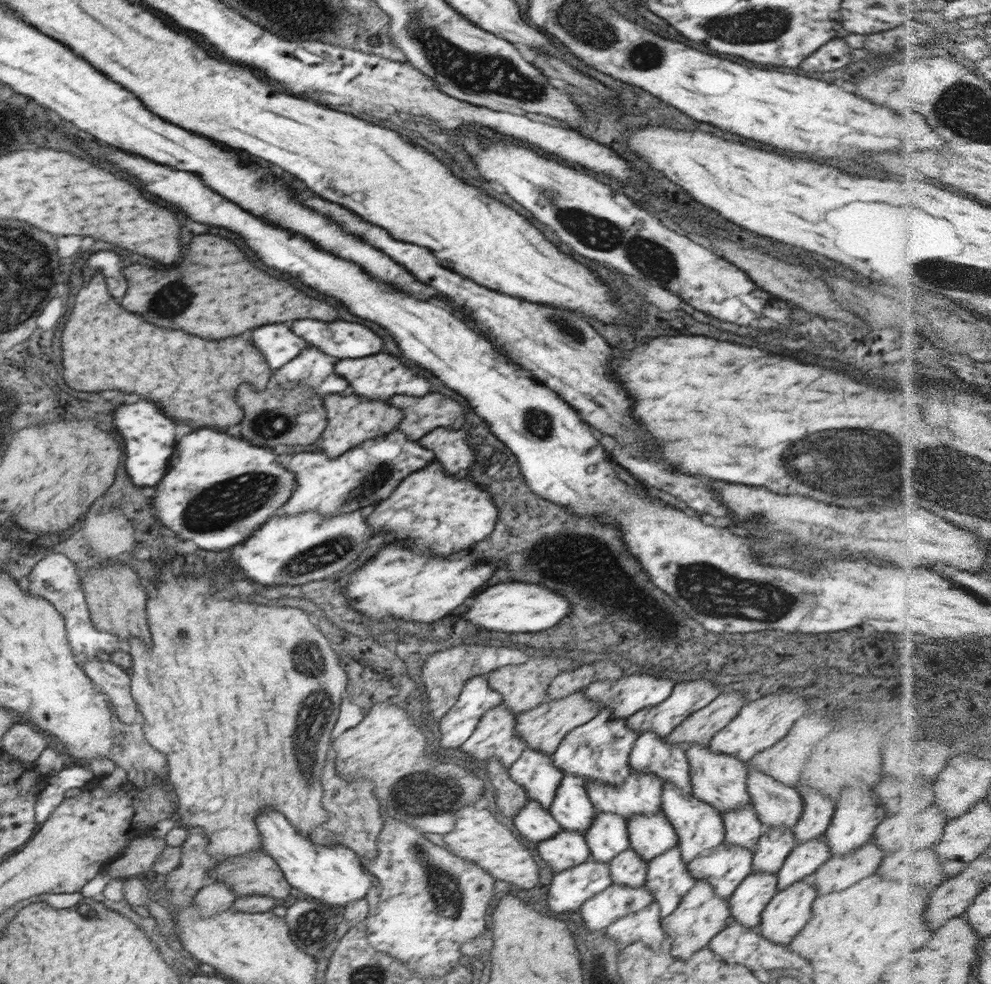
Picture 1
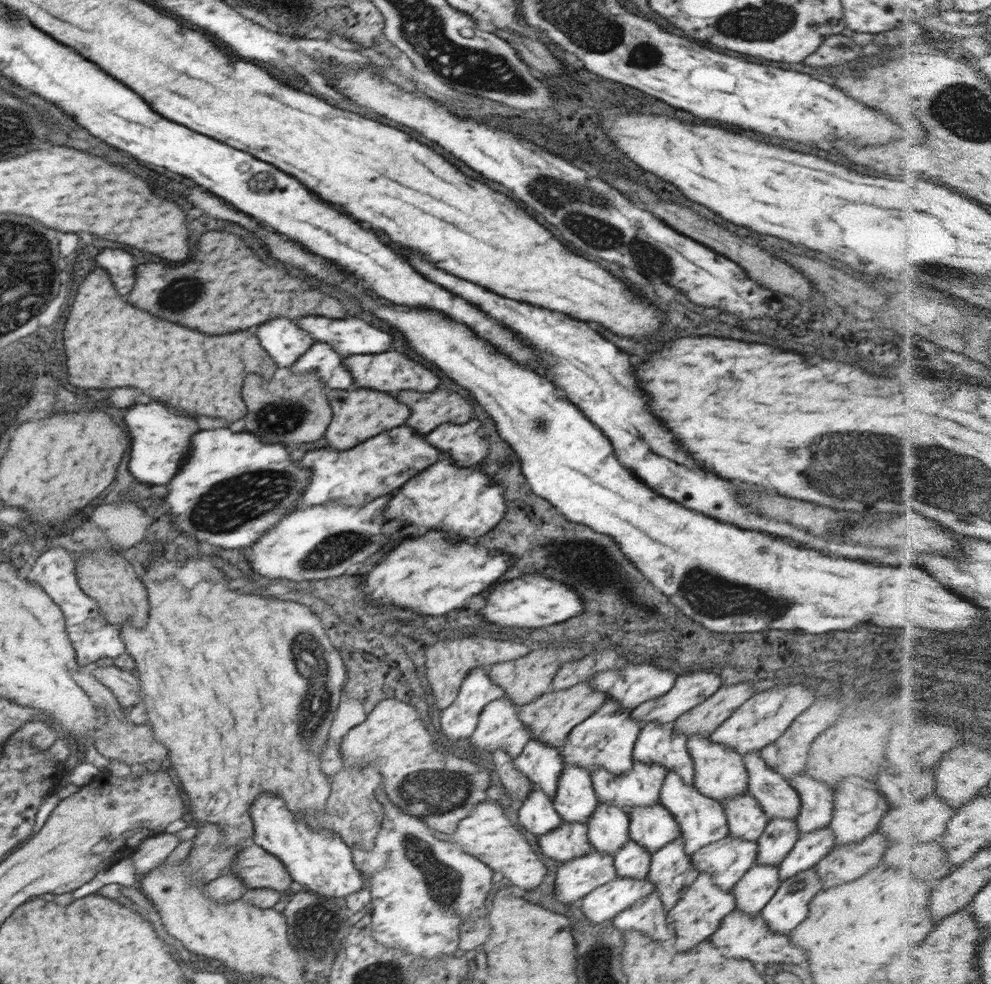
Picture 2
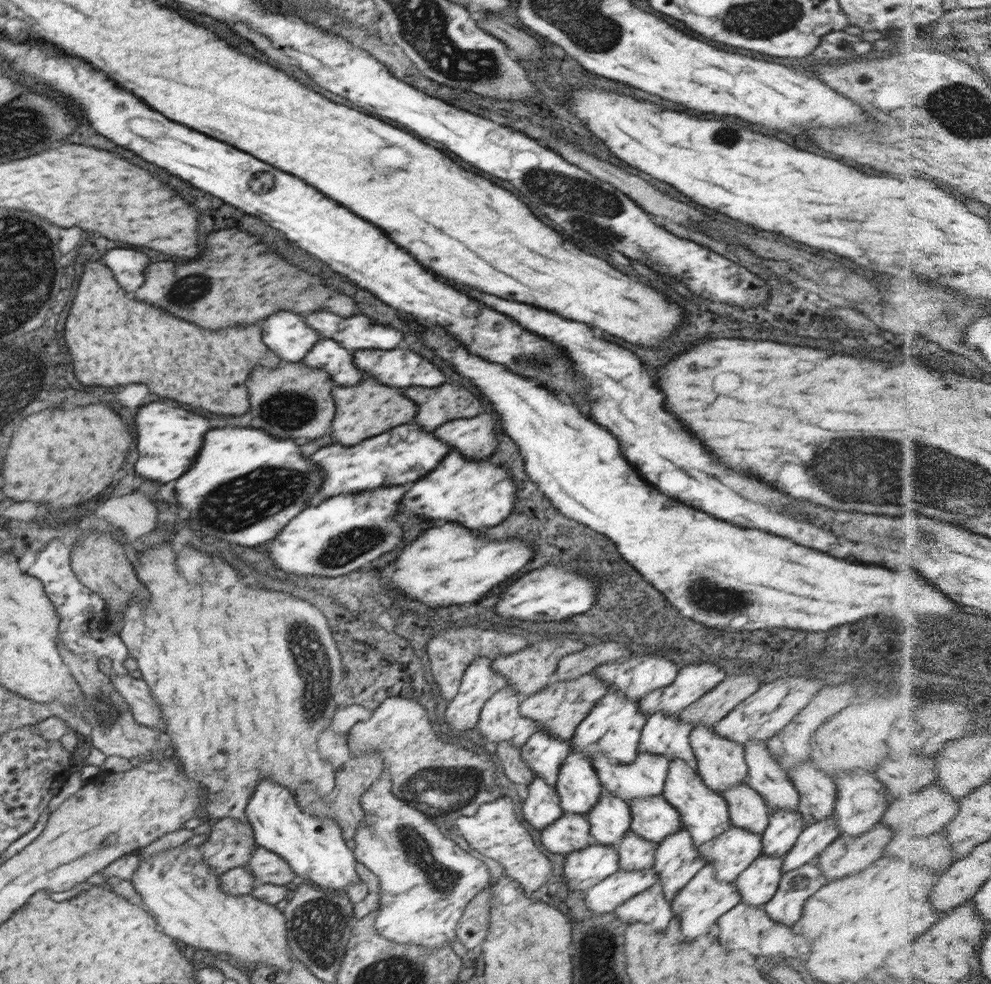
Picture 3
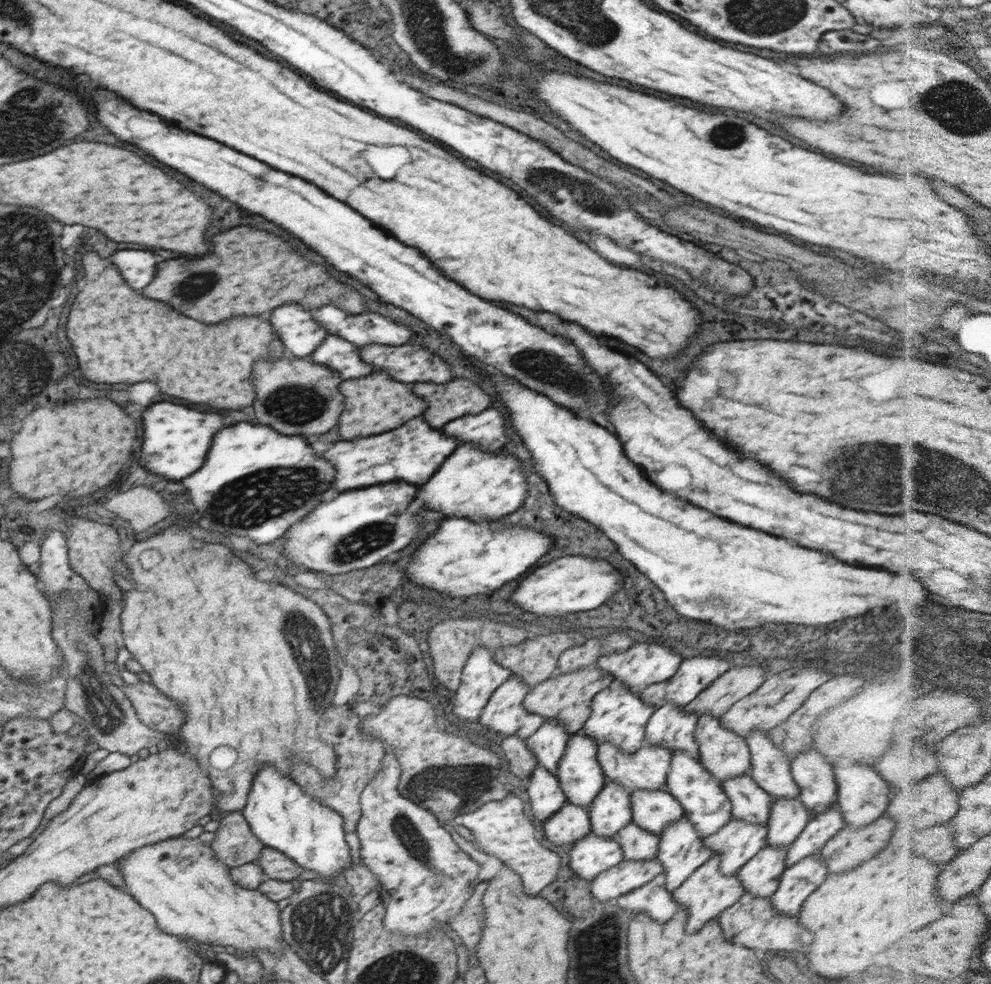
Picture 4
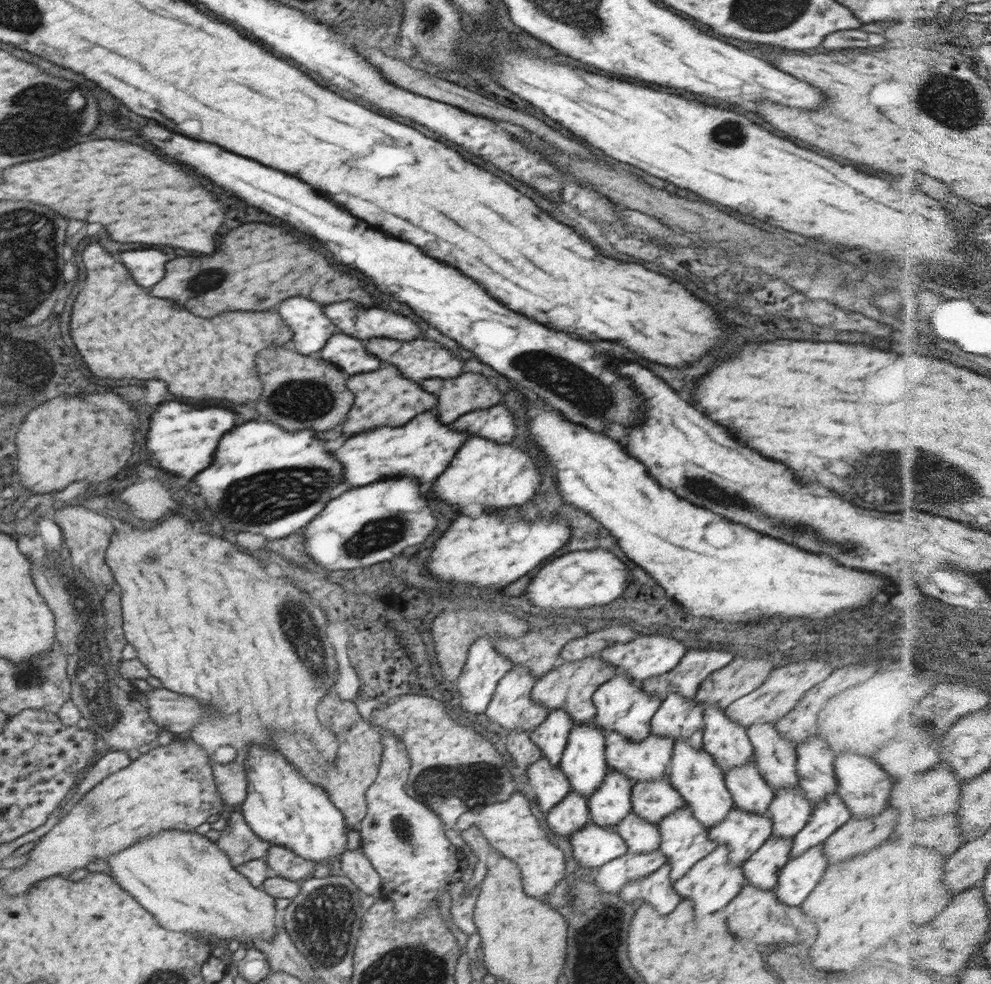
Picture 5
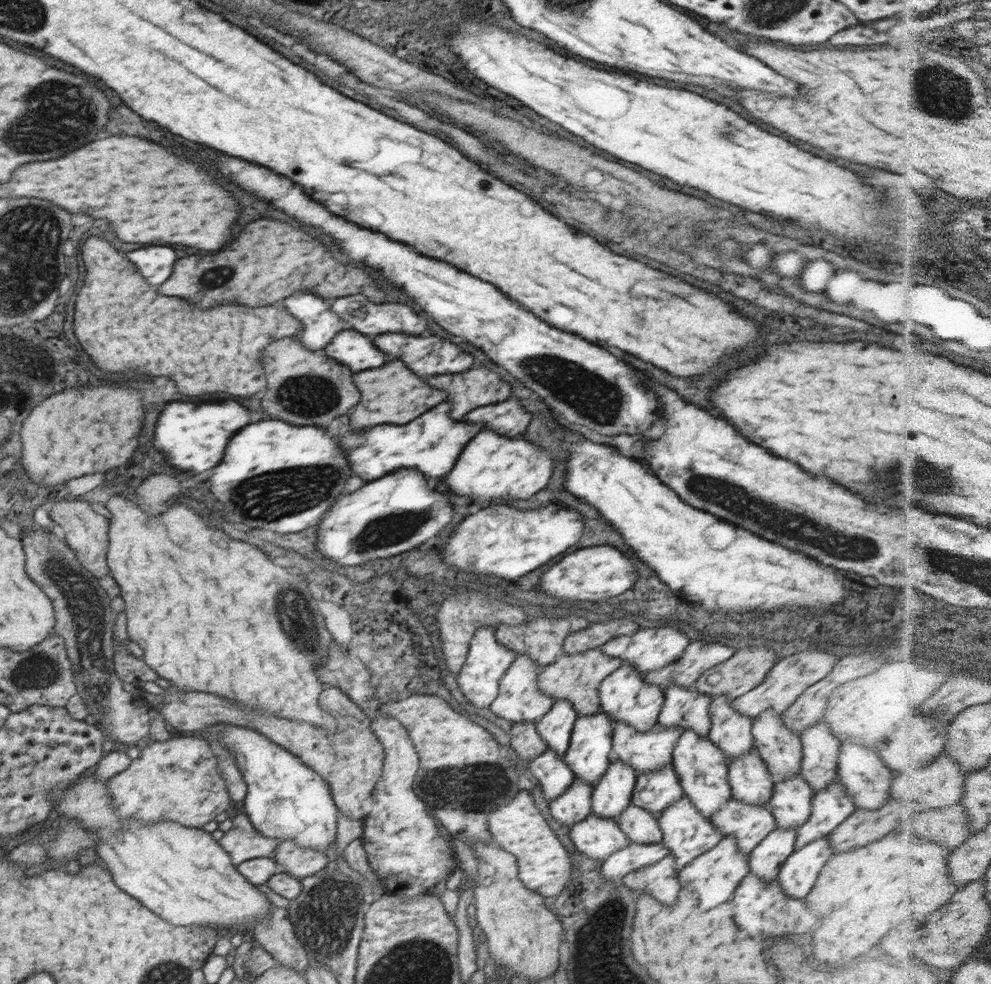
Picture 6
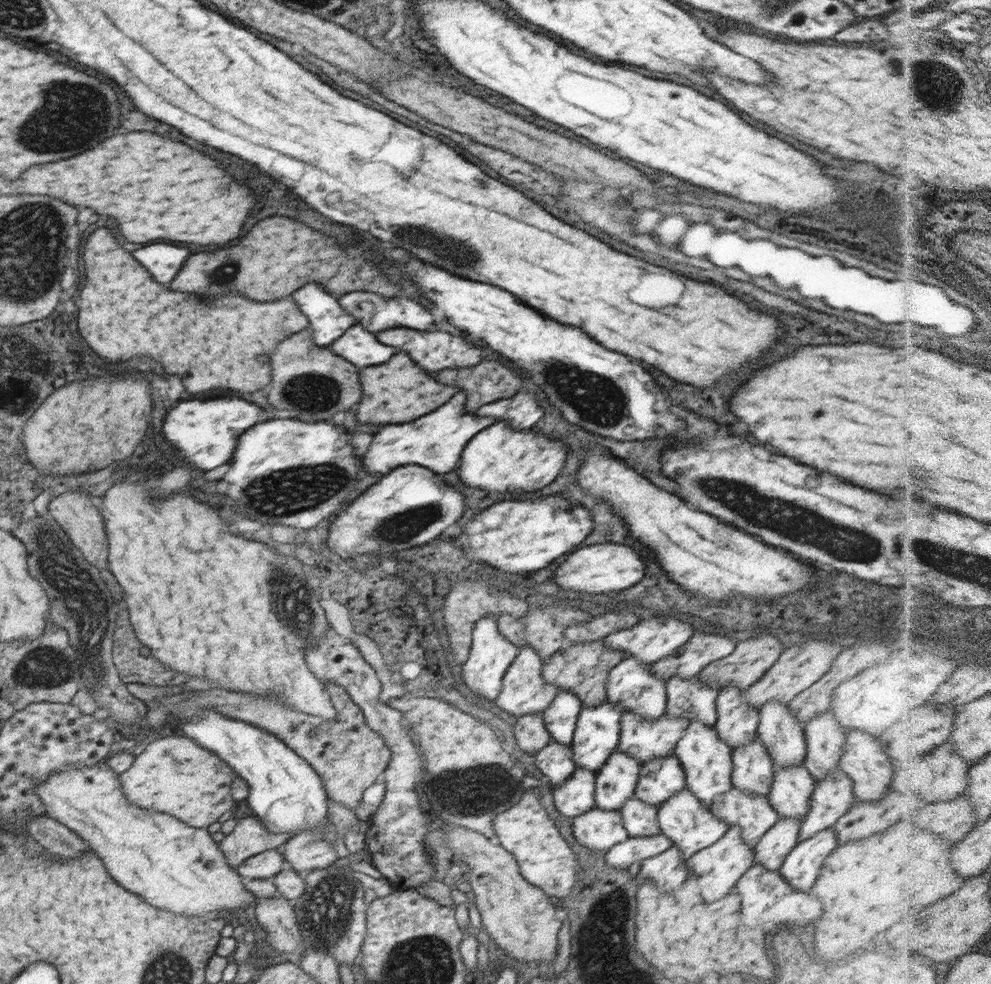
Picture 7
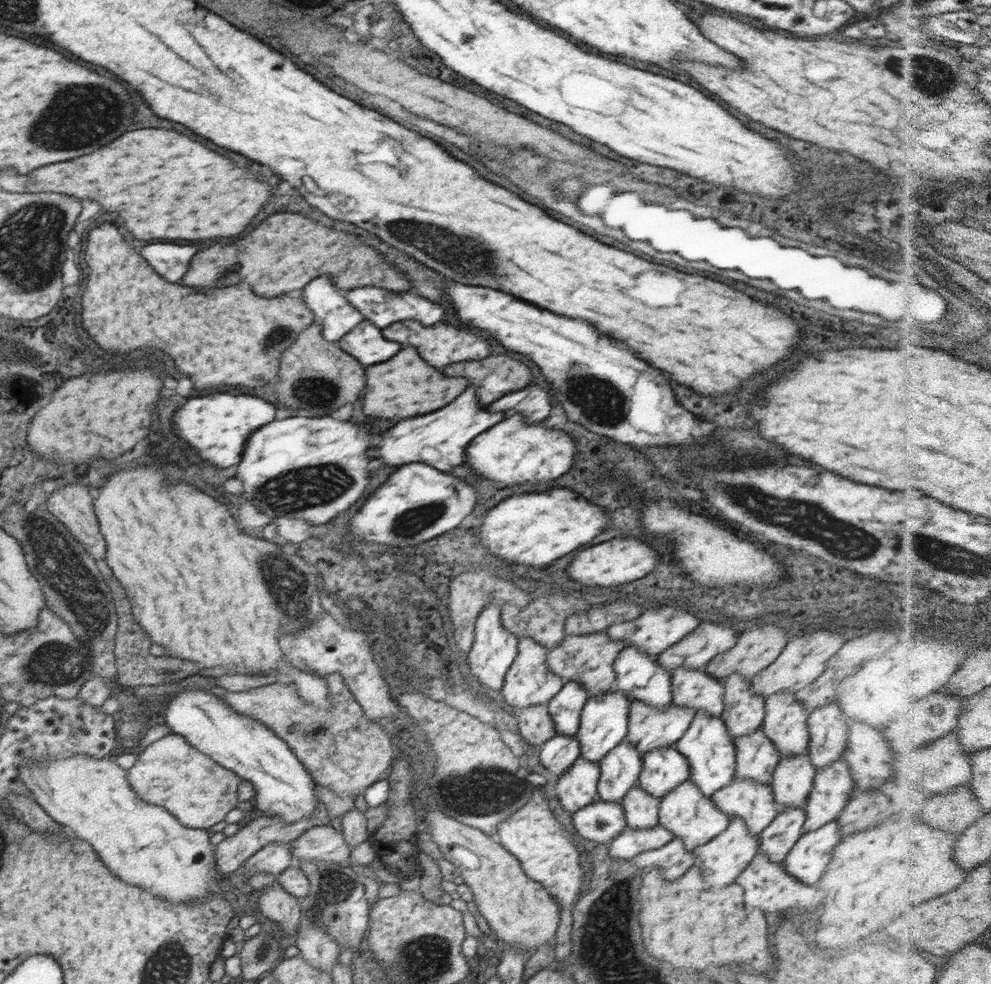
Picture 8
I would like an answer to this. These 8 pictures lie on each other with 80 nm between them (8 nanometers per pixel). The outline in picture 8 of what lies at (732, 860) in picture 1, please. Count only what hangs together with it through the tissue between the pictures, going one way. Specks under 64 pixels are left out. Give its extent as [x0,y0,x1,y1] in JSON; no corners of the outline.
[711,777,781,835]

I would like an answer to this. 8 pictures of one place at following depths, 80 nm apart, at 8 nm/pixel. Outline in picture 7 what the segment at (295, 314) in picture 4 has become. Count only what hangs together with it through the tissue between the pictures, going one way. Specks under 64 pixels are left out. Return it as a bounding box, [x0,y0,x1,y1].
[290,282,355,347]

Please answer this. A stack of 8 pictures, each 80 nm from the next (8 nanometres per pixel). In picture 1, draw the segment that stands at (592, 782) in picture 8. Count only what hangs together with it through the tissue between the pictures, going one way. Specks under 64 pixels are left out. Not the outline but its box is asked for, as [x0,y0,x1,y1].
[537,829,591,874]

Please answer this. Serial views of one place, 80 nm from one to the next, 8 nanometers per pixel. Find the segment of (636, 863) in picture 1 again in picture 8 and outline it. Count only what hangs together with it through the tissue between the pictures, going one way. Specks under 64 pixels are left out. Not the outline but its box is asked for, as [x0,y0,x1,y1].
[621,783,661,830]

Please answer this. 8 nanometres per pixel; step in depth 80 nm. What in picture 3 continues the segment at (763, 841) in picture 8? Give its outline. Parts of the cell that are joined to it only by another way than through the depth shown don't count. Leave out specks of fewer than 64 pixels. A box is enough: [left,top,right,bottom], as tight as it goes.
[735,854,783,906]

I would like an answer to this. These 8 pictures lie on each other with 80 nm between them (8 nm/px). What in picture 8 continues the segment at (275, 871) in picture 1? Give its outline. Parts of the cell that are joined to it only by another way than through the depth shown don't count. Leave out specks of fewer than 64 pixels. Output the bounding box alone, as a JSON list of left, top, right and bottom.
[290,825,352,865]

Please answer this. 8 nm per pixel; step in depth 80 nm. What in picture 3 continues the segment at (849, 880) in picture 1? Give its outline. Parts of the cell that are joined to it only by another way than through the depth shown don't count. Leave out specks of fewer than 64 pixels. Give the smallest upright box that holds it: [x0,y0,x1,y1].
[816,821,893,882]

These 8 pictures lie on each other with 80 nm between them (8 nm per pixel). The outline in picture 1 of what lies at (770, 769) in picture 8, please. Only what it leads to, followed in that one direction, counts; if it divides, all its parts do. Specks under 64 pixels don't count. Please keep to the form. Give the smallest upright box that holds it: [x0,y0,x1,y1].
[723,803,767,850]

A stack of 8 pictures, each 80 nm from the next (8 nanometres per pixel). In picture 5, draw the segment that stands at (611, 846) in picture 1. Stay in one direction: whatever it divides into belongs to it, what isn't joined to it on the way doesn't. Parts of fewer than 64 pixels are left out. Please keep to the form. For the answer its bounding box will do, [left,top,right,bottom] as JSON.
[587,769,633,828]

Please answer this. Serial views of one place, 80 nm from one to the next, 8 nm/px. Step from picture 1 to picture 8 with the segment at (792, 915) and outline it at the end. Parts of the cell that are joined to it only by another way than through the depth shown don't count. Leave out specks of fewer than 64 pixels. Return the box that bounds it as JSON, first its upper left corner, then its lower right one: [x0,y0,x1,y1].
[783,820,842,886]

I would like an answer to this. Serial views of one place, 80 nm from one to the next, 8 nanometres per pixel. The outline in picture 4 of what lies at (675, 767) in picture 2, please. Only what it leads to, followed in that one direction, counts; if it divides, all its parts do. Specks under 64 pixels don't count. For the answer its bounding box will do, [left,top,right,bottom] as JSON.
[643,701,700,757]

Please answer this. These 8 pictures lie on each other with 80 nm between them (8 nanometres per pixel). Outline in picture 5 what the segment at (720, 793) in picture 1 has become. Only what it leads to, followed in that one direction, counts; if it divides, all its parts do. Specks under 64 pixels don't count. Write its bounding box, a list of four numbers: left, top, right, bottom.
[703,704,753,773]

